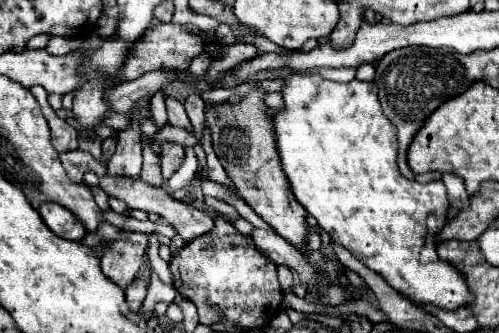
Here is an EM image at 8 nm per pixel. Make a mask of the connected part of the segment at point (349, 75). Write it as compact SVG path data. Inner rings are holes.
M314 69L314 71L304 71L304 73L318 73L324 79L334 79L334 81L352 81L354 79L354 69Z

